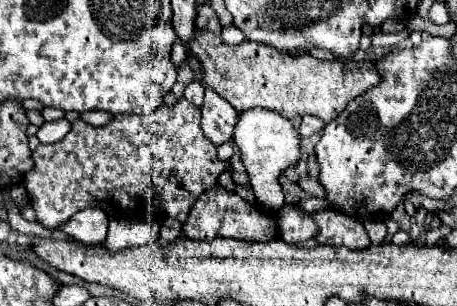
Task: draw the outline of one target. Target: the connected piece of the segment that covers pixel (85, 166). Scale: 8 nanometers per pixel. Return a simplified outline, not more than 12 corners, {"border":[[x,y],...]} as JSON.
{"border":[[184,98],[40,144],[24,188],[84,208],[184,224],[230,164]]}

